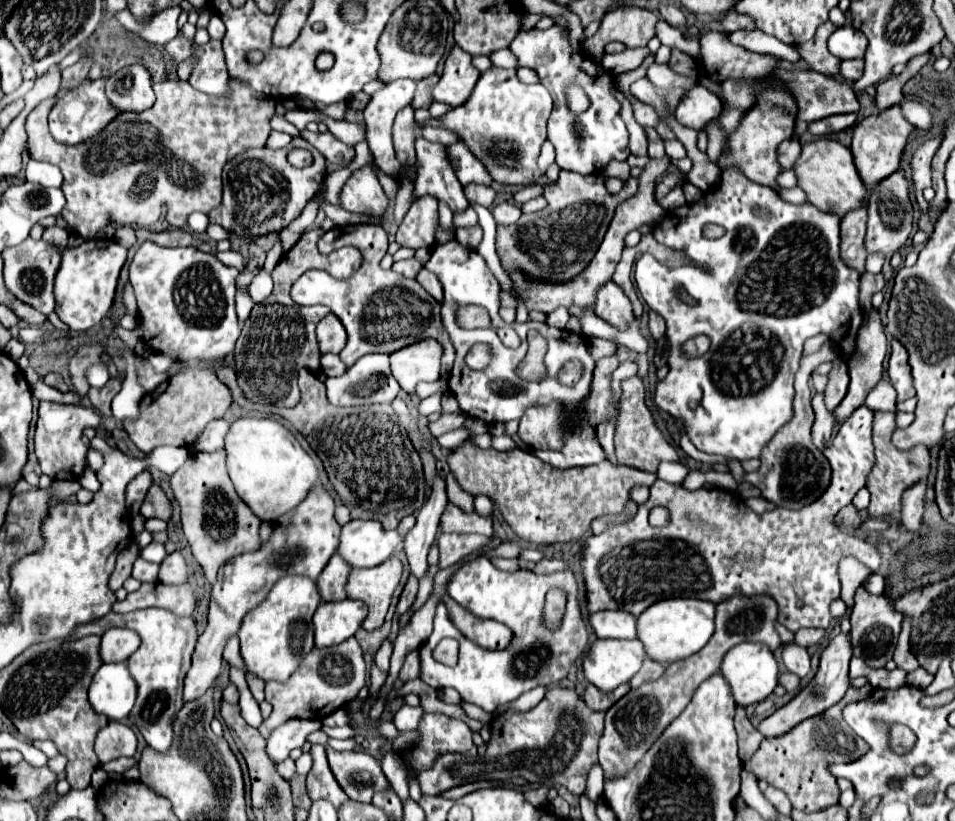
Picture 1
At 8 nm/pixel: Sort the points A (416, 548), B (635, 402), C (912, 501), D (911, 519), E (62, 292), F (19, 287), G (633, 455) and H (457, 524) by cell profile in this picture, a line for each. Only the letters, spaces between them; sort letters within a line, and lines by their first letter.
A
B G
C D
E
F
H

